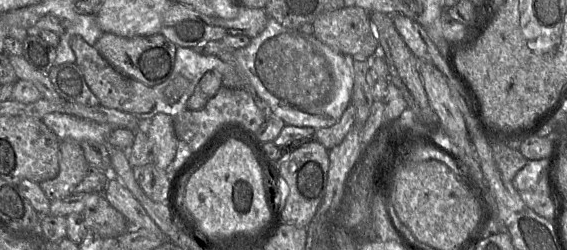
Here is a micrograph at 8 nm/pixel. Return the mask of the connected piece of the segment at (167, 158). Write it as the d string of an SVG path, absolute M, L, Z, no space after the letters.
M158 113L151 120L140 120L140 122L146 127L146 134L153 143L154 164L166 170L175 158L178 144L173 117Z

